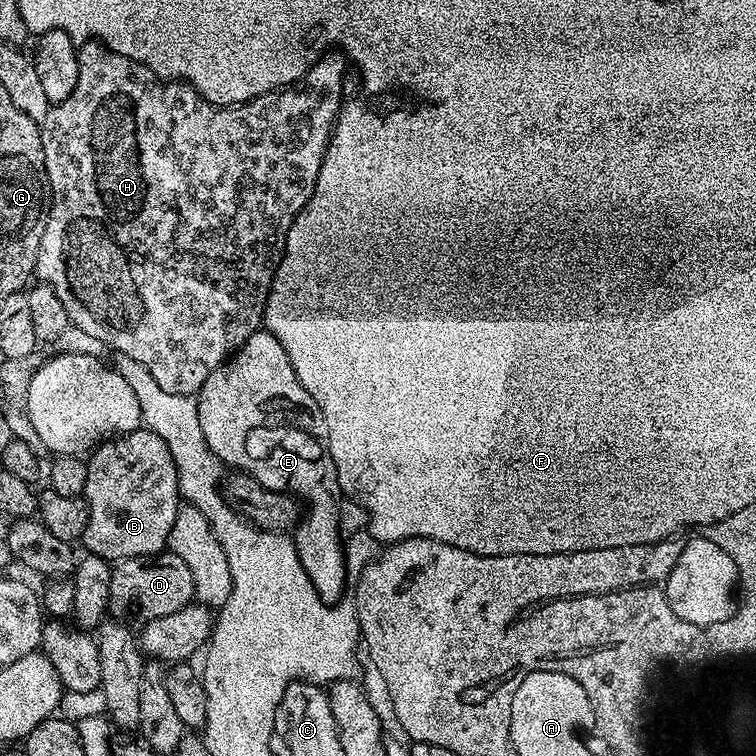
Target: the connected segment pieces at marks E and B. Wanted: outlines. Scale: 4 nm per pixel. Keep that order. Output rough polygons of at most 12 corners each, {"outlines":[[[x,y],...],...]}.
{"outlines":[[[253,332],[196,396],[206,446],[306,505],[318,598],[345,599],[342,493],[314,398]],[[141,426],[87,457],[82,544],[109,562],[168,547],[182,507]]]}

